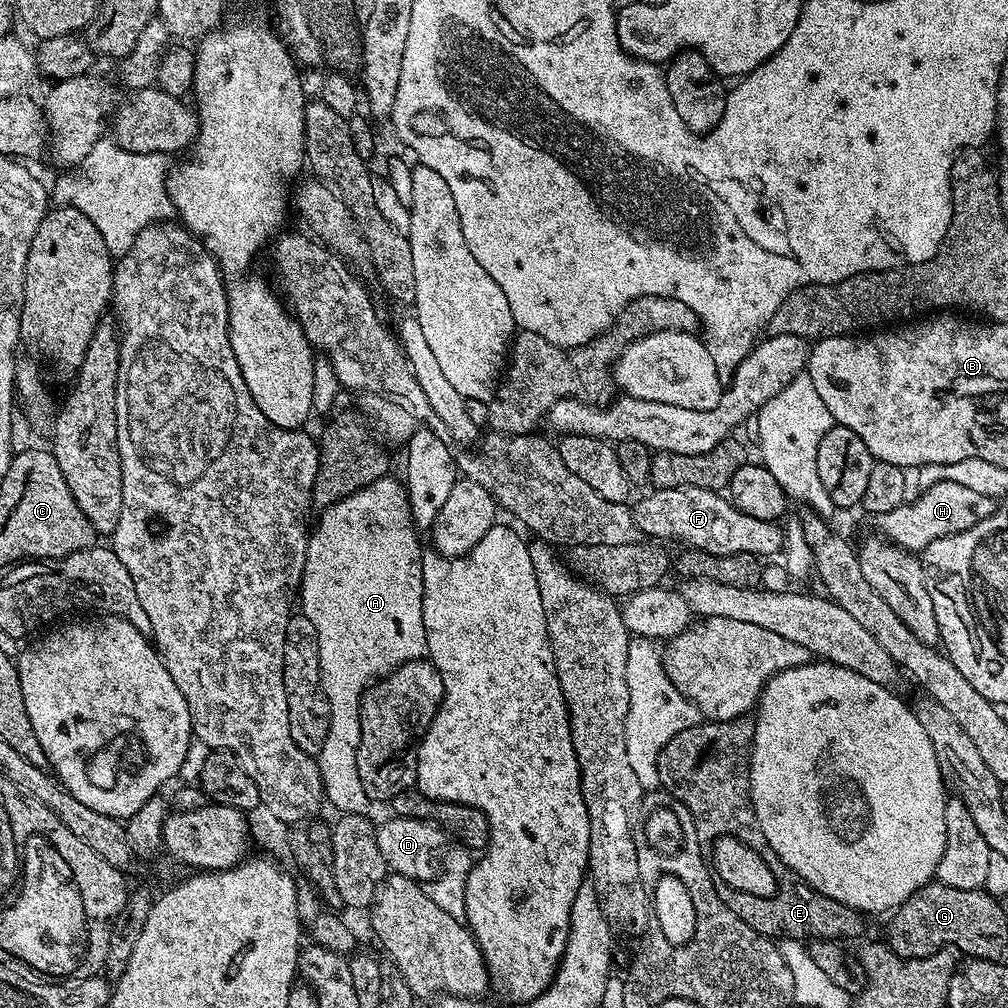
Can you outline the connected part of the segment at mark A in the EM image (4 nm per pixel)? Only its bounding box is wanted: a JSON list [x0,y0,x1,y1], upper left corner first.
[298,479,428,816]

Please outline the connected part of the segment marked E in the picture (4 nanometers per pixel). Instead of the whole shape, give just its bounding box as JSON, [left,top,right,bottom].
[727,812,865,941]

